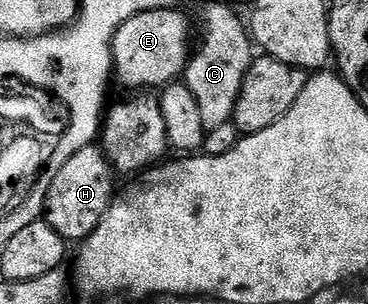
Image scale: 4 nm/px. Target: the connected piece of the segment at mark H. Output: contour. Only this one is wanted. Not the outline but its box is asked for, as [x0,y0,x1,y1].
[44,145,116,244]

